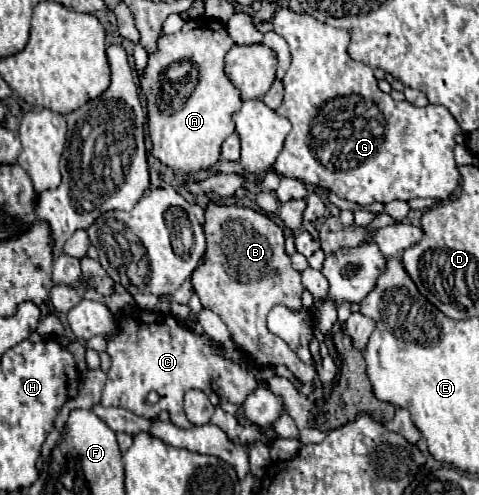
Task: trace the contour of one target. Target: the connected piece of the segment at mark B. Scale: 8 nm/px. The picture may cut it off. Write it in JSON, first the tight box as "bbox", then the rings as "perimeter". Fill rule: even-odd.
{"bbox":[192,202,322,390],"perimeter":[[[208,202],[208,206],[204,208],[204,216],[206,216],[206,222],[202,230],[206,236],[206,256],[202,264],[192,272],[192,288],[198,294],[202,306],[216,312],[226,322],[228,330],[232,332],[232,340],[244,352],[244,358],[248,364],[256,368],[284,364],[296,376],[298,382],[312,384],[314,390],[322,388],[322,380],[318,376],[314,358],[310,358],[310,362],[302,362],[296,356],[296,352],[280,336],[272,334],[266,328],[266,316],[276,304],[282,304],[294,312],[302,310],[304,286],[300,282],[300,272],[292,268],[290,256],[284,250],[284,230],[268,214],[256,212],[252,208],[242,208],[242,206],[226,206],[226,204]]]}

